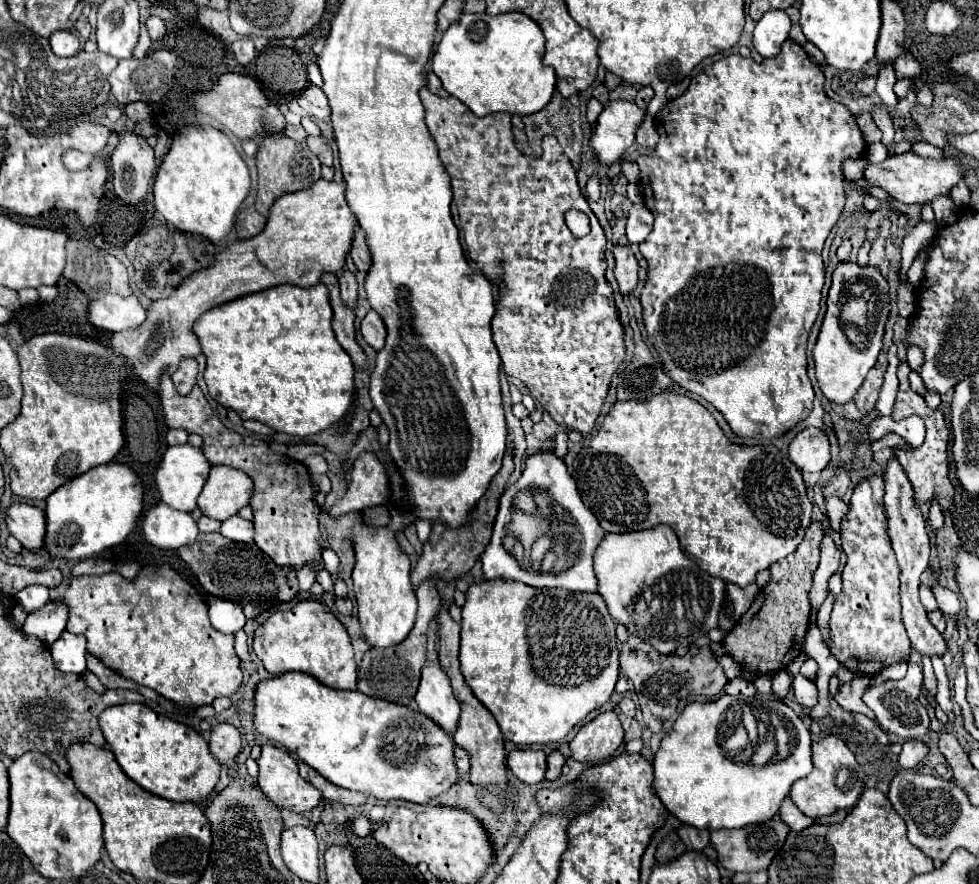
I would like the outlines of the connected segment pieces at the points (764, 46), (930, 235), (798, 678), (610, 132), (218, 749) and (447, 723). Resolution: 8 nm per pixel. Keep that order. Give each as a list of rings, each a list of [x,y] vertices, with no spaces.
[[[768,10],[754,28],[754,50],[764,60],[774,58],[780,52],[782,44],[788,40],[790,26],[790,18],[782,10]]]
[[[918,220],[910,232],[904,236],[904,242],[902,242],[902,268],[900,268],[900,276],[904,280],[904,284],[908,284],[906,280],[906,272],[908,268],[912,266],[916,254],[920,252],[920,248],[924,248],[926,244],[930,244],[934,240],[938,232],[938,222],[932,220],[932,222],[924,222],[924,220]]]
[[[796,674],[792,680],[792,690],[796,696],[796,702],[804,708],[812,708],[818,704],[818,688],[812,680],[804,678],[802,674]]]
[[[612,100],[604,106],[590,138],[590,146],[602,166],[614,164],[624,150],[634,144],[636,130],[644,116],[646,110],[628,100]]]
[[[218,724],[212,732],[210,732],[210,750],[214,754],[214,758],[220,764],[232,766],[234,758],[240,754],[242,750],[242,740],[240,740],[240,732],[232,726],[232,724]]]
[[[426,660],[416,702],[428,718],[432,718],[448,734],[454,734],[460,716],[460,704],[452,692],[448,674],[442,670],[438,660]]]

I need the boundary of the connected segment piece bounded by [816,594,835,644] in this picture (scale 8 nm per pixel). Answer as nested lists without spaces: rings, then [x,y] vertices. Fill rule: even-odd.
[[[828,594],[828,598],[824,600],[824,604],[820,606],[820,610],[818,610],[818,626],[820,626],[820,632],[822,632],[822,638],[824,638],[824,642],[828,644],[828,640],[830,640],[830,634],[826,632],[826,624],[828,624],[828,618],[830,618],[830,612],[832,612],[832,608],[835,602],[835,598]]]

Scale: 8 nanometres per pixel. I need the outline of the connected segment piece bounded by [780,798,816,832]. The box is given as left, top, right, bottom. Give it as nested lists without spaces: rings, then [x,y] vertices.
[[[784,798],[784,804],[780,806],[780,818],[782,822],[786,822],[794,832],[800,832],[804,828],[810,828],[812,824],[816,824],[816,820],[804,816],[794,804],[790,798]]]

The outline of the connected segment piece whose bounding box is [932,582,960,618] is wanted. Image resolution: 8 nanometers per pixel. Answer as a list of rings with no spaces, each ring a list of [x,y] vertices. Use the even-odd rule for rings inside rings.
[[[936,582],[936,584],[932,586],[932,592],[934,592],[936,600],[938,600],[938,608],[940,608],[946,616],[954,618],[954,616],[960,612],[958,596],[956,596],[952,590],[948,590],[948,588],[936,588],[936,586],[940,586],[940,584]]]

